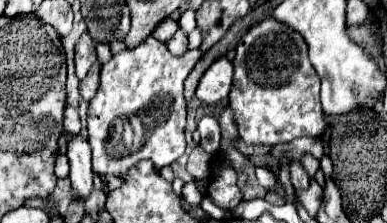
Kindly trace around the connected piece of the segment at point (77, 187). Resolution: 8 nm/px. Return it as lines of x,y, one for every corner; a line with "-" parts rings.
66,133
68,135
68,151
66,157
70,159
70,181
72,189
80,195
84,201
92,191
92,155
88,141
78,133

